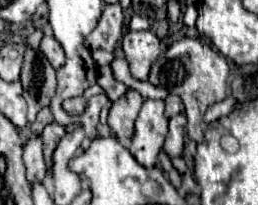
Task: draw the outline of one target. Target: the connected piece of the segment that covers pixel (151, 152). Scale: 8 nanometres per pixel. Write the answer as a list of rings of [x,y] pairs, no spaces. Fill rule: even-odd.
[[[145,100],[135,122],[135,136],[131,140],[131,156],[145,168],[153,168],[159,162],[159,152],[167,136],[167,118],[163,114],[163,100]]]

